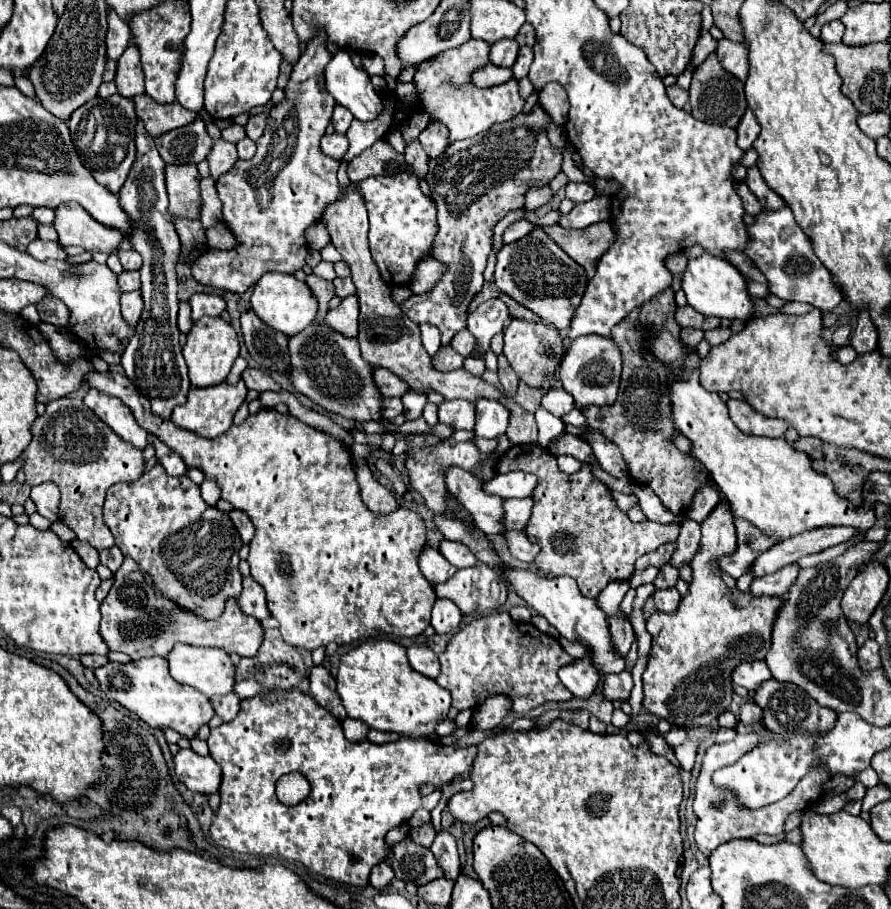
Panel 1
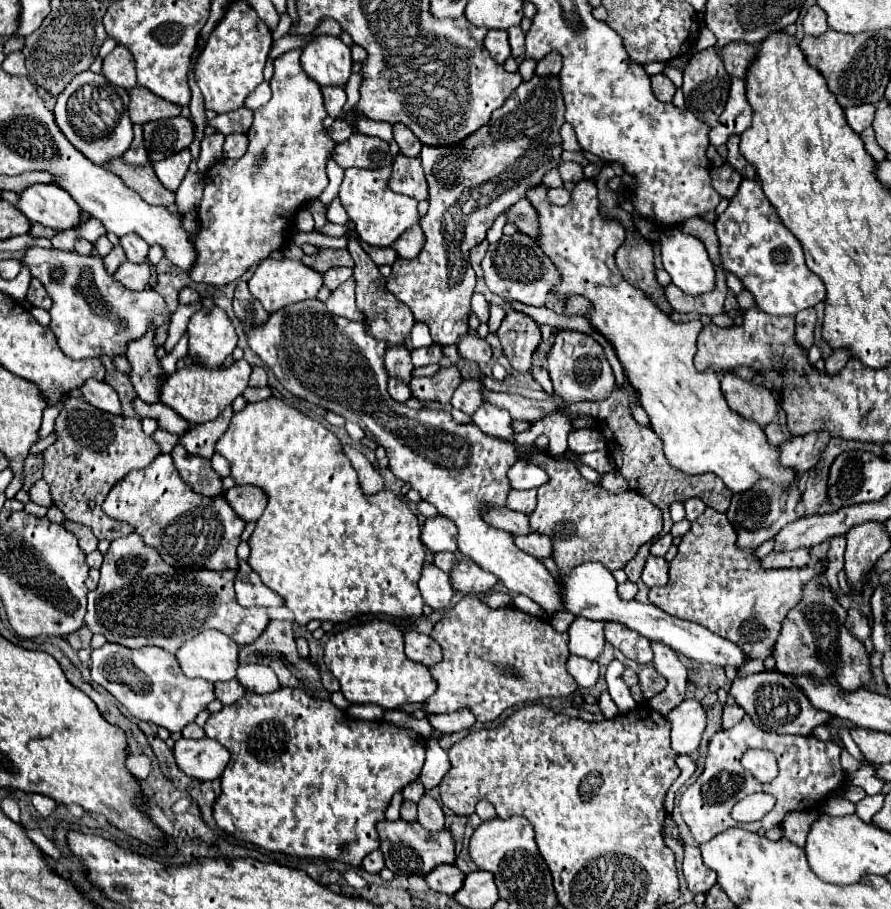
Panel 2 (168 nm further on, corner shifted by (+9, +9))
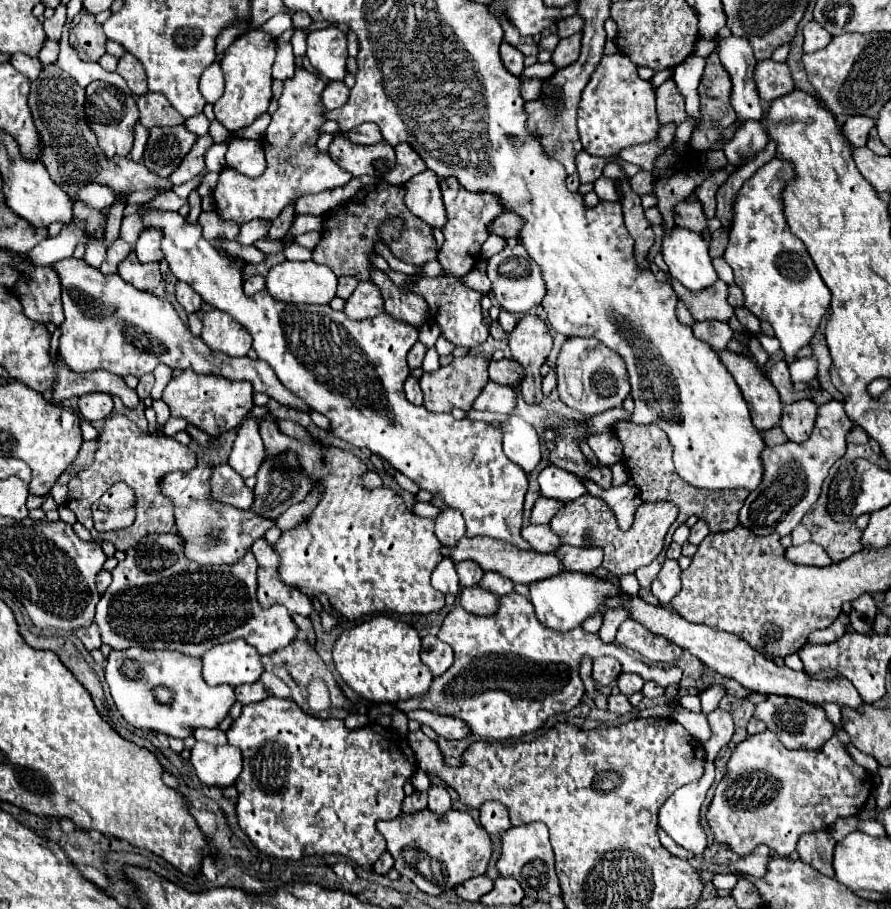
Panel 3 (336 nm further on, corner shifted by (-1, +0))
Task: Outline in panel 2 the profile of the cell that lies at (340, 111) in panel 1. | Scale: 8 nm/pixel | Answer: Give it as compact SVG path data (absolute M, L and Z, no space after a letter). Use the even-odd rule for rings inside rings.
M321 87L321 93L323 93L323 99L325 99L325 109L329 111L329 115L333 119L337 119L337 115L341 113L341 109L347 101L345 89L341 89L341 87Z

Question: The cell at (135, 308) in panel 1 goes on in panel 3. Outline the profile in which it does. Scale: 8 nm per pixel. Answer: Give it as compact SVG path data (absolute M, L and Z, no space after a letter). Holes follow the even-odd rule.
M135 252L129 254L127 260L121 262L119 266L119 276L129 282L131 286L139 288L139 290L153 290L159 282L161 282L161 272L159 272L159 264L151 262L151 264L141 264L135 256Z

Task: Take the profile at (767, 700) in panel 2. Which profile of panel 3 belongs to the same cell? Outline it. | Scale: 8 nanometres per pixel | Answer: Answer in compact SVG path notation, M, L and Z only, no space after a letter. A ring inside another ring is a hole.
M767 696L765 702L759 702L755 706L755 718L763 720L769 730L779 730L779 740L785 748L797 748L797 750L819 750L835 732L833 724L829 722L825 710L821 706L813 706L809 702L791 698L791 696Z

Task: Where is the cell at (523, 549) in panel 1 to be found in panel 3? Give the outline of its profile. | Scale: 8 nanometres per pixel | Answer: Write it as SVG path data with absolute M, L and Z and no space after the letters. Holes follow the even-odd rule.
M567 544L559 546L553 554L559 558L559 562L563 562L565 572L593 572L603 560L603 550L599 548L575 548Z

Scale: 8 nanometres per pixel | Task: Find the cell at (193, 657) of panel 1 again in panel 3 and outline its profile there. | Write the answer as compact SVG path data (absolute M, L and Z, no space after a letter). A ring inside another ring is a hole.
M231 640L213 646L203 654L203 680L209 686L239 686L257 682L263 672L259 654L245 640Z

